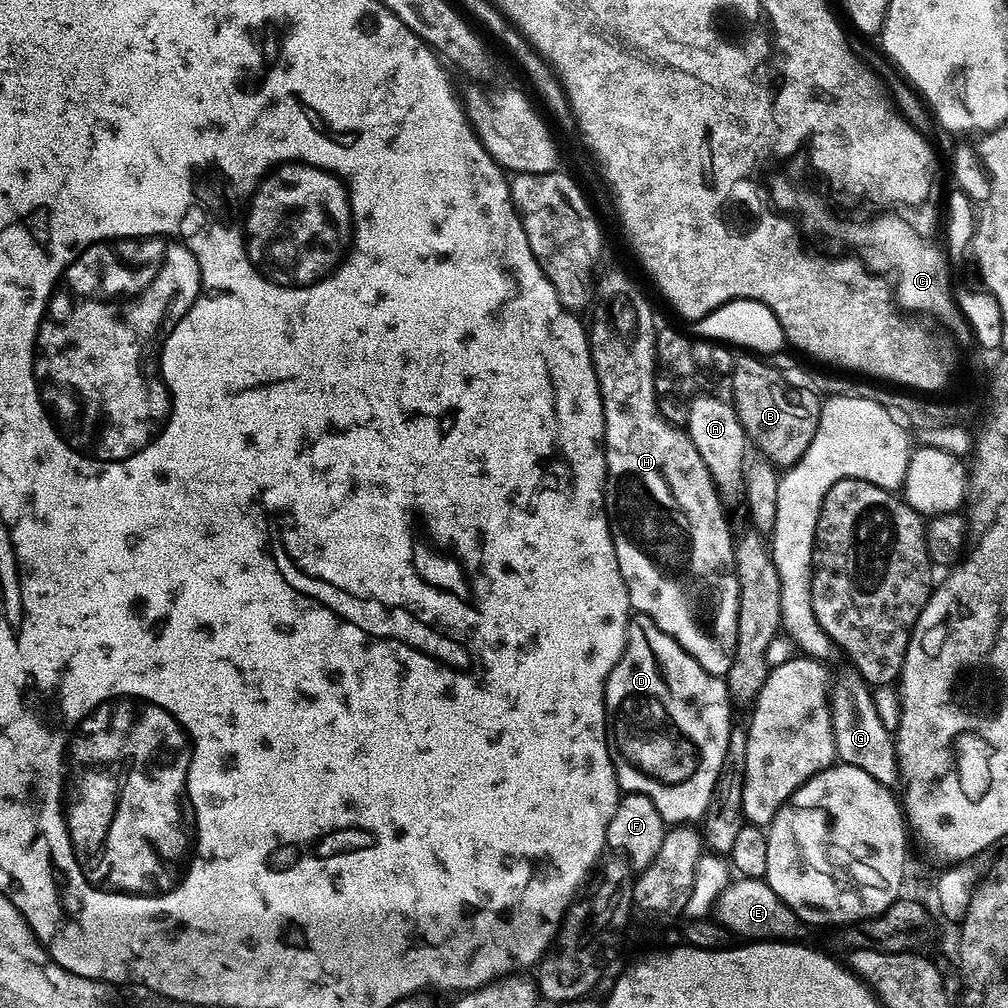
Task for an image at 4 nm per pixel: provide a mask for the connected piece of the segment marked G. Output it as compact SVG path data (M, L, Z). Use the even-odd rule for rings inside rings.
M847 670L830 684L830 709L832 712L832 734L836 747L836 760L841 764L856 766L870 774L878 782L892 786L897 783L896 741L893 733L882 726L878 712L874 710L872 693L860 673Z

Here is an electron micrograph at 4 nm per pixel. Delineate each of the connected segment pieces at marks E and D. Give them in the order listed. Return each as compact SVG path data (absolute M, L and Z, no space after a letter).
M741 877L728 883L714 905L714 918L731 935L738 934L746 940L766 942L781 939L786 942L797 939L797 935L804 930L796 913L777 896L765 879Z
M636 612L628 617L622 658L618 658L604 684L604 706L608 724L608 752L621 789L625 793L637 792L650 798L650 802L658 806L658 814L662 814L669 825L703 821L734 727L734 705L729 700L725 681L698 670L696 659L689 652L677 648L670 634L661 630L646 614Z

